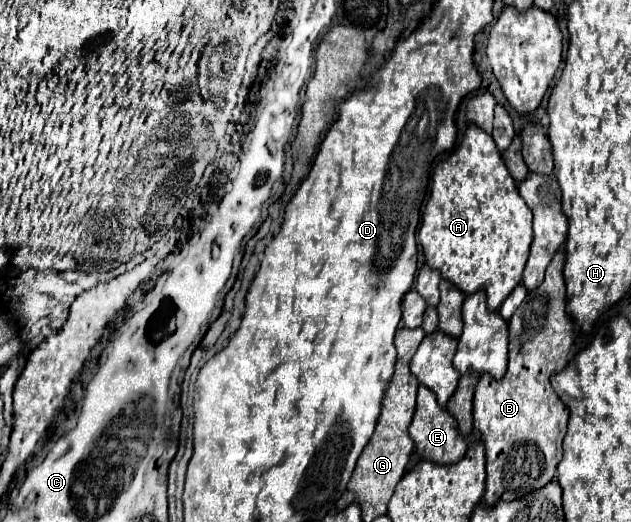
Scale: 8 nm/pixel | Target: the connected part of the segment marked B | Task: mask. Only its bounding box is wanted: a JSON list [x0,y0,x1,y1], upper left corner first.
[473,249,575,505]

